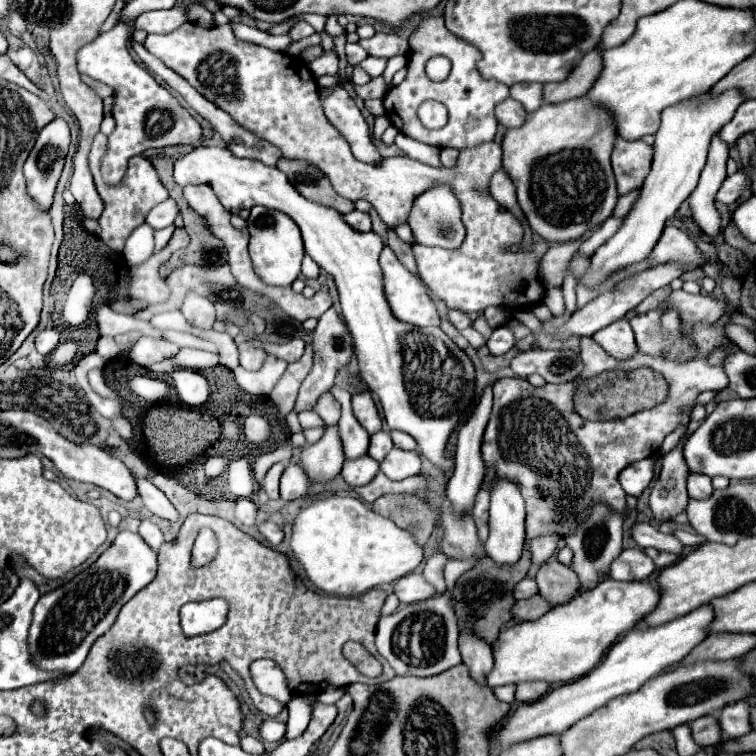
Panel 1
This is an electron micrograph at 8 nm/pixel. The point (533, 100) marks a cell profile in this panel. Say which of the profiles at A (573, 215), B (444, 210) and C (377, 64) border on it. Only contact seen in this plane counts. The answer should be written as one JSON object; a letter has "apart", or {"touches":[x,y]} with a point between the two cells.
{"A":{"touches":[535,109]},"B":"apart","C":"apart"}

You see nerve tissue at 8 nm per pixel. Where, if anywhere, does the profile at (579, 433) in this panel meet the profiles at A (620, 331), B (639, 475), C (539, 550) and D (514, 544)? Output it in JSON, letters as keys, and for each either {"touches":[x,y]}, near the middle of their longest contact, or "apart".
{"A":{"touches":[610,353]},"B":{"touches":[625,467]},"C":{"touches":[546,532]},"D":{"touches":[523,499]}}

